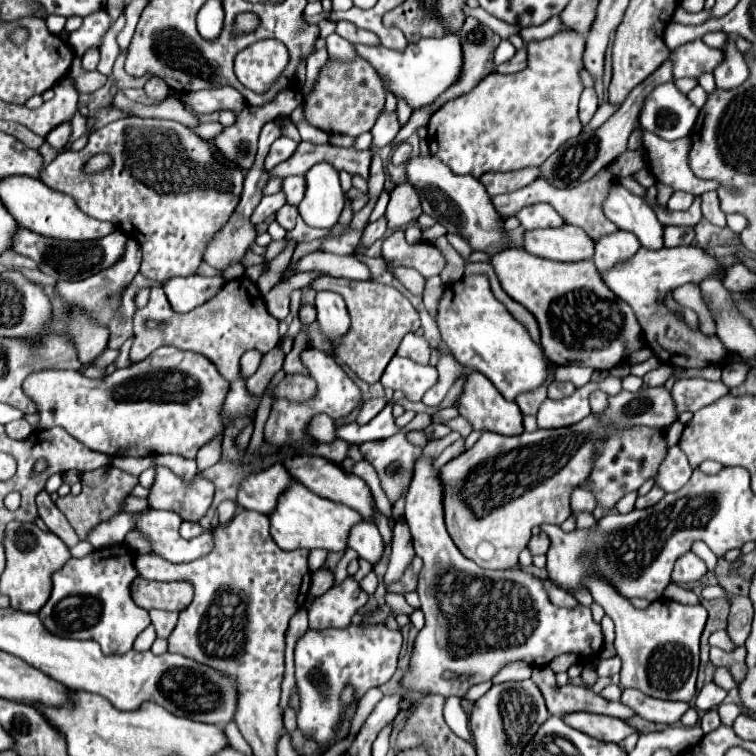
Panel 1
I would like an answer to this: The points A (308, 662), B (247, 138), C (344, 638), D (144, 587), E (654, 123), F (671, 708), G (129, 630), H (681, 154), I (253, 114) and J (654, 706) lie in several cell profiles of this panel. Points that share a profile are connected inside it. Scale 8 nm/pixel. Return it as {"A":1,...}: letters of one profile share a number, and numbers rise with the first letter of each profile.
{"A":1,"B":2,"C":1,"D":3,"E":4,"F":5,"G":6,"H":7,"I":2,"J":5}

